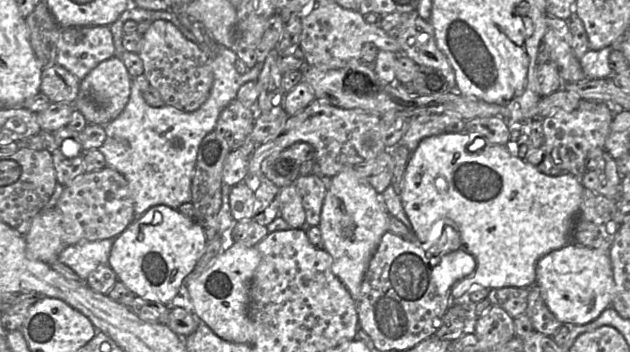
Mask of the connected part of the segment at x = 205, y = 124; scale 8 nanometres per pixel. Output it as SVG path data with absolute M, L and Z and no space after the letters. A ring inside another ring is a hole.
M219 45L216 55L211 58L213 84L207 100L195 111L184 112L165 104L152 107L146 103L142 92L132 79L129 100L123 111L105 125L106 138L98 148L104 155L107 166L120 172L128 182L134 201L135 219L156 205L166 205L178 209L183 203L191 202L191 183L195 171L198 149L203 138L216 129L216 124L224 108L236 98L239 88L252 80L257 80L264 62L256 65L245 74L239 74L235 68L238 56L231 48Z

